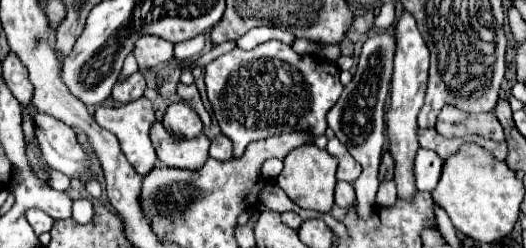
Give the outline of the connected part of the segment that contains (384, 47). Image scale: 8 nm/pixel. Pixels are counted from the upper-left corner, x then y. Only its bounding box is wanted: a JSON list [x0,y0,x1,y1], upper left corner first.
[327,33,395,219]

